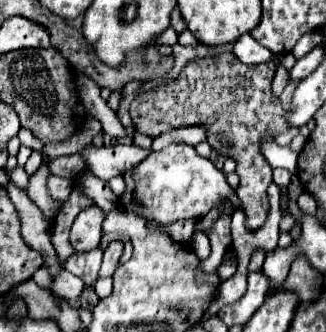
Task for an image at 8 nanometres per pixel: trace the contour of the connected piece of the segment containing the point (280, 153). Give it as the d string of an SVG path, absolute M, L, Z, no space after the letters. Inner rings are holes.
M263 136L261 142L261 154L269 162L271 168L285 168L289 172L297 172L297 154L289 146L279 146L275 142L275 136Z

